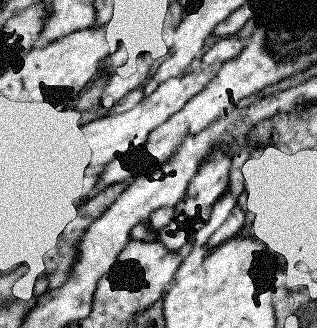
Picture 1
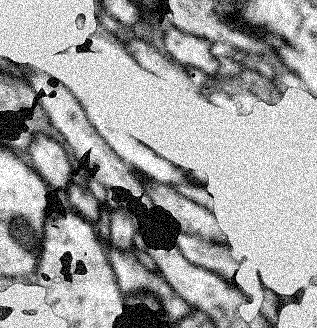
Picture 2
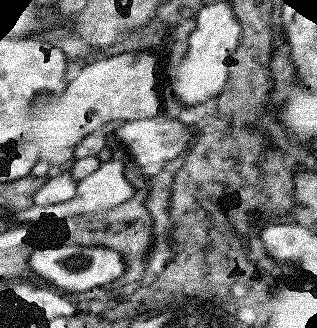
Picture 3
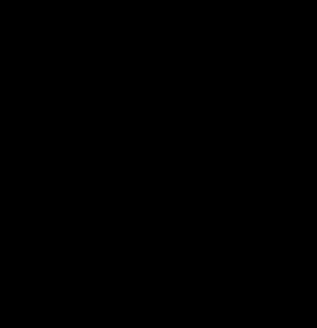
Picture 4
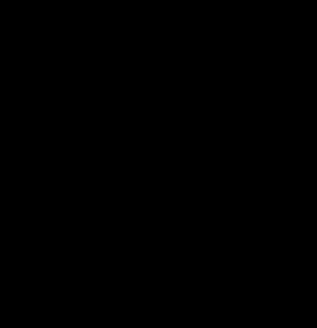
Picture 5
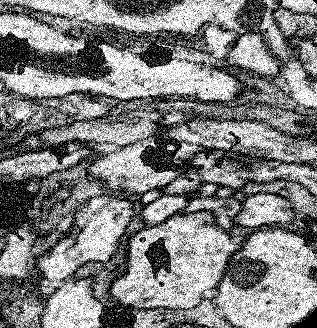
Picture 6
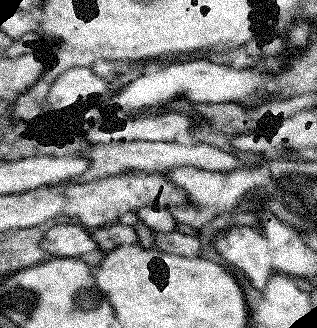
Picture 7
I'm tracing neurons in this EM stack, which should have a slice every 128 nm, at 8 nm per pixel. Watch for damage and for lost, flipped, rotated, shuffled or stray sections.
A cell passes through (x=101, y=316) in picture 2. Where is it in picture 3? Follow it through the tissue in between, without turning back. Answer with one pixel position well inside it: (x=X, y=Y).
(x=111, y=94)

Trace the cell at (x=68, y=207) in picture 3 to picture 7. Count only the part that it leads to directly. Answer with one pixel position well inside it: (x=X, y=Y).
(x=316, y=137)

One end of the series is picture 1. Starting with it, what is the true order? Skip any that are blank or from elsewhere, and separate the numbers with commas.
1, 2, 7, 6, 3

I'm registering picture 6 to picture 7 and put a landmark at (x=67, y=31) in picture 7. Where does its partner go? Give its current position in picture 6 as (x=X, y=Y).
(x=235, y=8)

